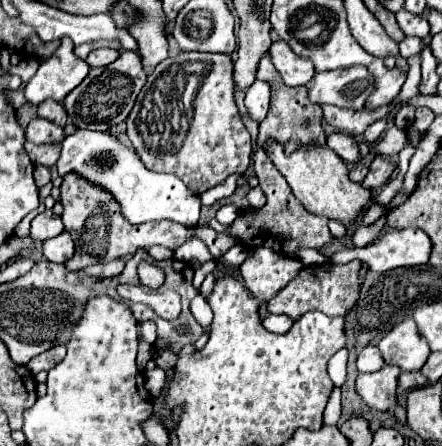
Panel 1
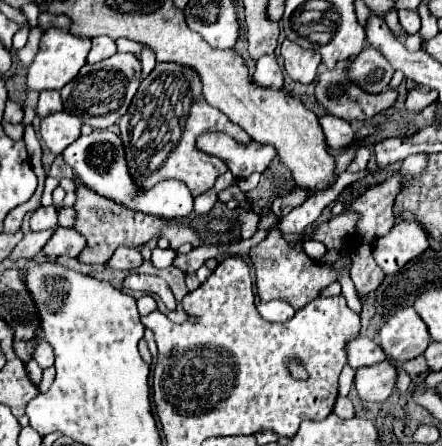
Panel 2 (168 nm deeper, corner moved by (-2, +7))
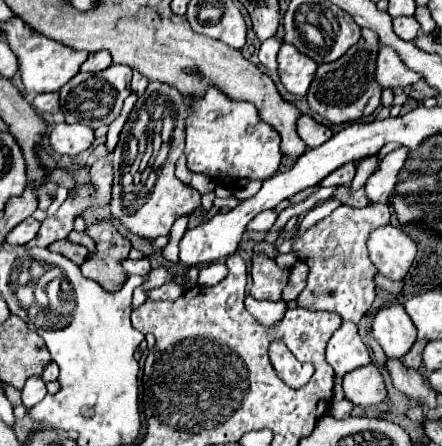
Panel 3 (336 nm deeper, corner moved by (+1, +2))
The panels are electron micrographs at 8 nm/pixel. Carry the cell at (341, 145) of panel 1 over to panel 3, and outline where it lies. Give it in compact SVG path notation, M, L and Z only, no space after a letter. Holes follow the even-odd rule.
M300 116L298 120L298 134L306 142L308 148L316 148L324 144L328 138L332 138L332 130L320 122L316 122L312 116Z

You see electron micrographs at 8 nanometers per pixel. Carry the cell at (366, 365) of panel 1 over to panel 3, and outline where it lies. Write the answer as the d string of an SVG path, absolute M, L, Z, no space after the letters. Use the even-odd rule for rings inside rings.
M344 322L340 330L336 330L336 334L330 338L326 346L326 360L340 378L372 362L370 352L362 342L358 334L358 326L354 322Z

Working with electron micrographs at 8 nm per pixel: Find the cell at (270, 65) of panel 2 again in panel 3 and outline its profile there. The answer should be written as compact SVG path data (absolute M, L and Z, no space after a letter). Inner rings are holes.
M278 36L266 40L262 46L260 46L260 52L258 52L258 58L260 58L260 64L266 66L270 72L276 72L278 70L278 62L276 62L276 56L278 56L278 50L282 46L282 40Z

